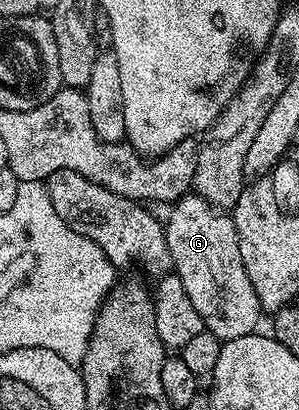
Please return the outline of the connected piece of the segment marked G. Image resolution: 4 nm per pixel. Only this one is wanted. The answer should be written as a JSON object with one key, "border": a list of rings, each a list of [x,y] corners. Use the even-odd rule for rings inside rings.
{"border":[[[187,195],[173,202],[170,218],[165,218],[166,242],[170,248],[173,272],[184,283],[188,299],[200,311],[205,332],[216,335],[222,341],[240,339],[259,328],[258,320],[264,310],[248,271],[244,271],[244,259],[240,259],[238,232],[233,216],[216,209],[203,197]]]}

